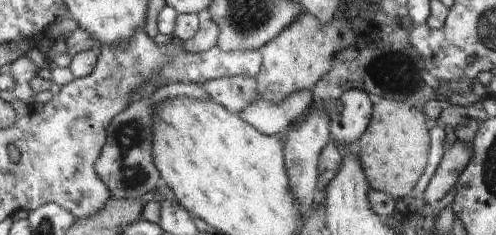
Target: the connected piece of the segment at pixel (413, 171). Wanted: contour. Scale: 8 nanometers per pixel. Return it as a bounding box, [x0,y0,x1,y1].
[356,97,428,199]

